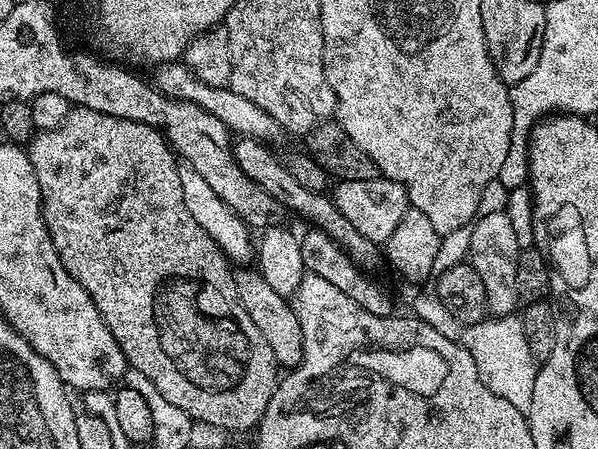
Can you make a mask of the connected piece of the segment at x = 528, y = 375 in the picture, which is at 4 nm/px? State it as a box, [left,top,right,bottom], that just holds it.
[412,295,539,411]

